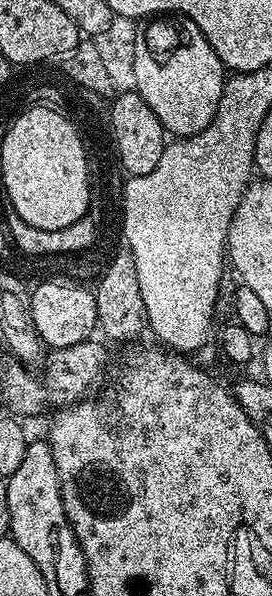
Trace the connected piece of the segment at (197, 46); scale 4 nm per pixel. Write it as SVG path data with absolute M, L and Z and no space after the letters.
M175 17L172 23L159 23L163 21L151 21L137 33L137 53L133 53L133 69L130 78L135 78L134 90L157 113L157 121L161 121L164 132L171 137L190 137L200 135L213 121L213 117L219 108L221 93L225 82L225 68L217 57L213 45L197 29L192 19Z

